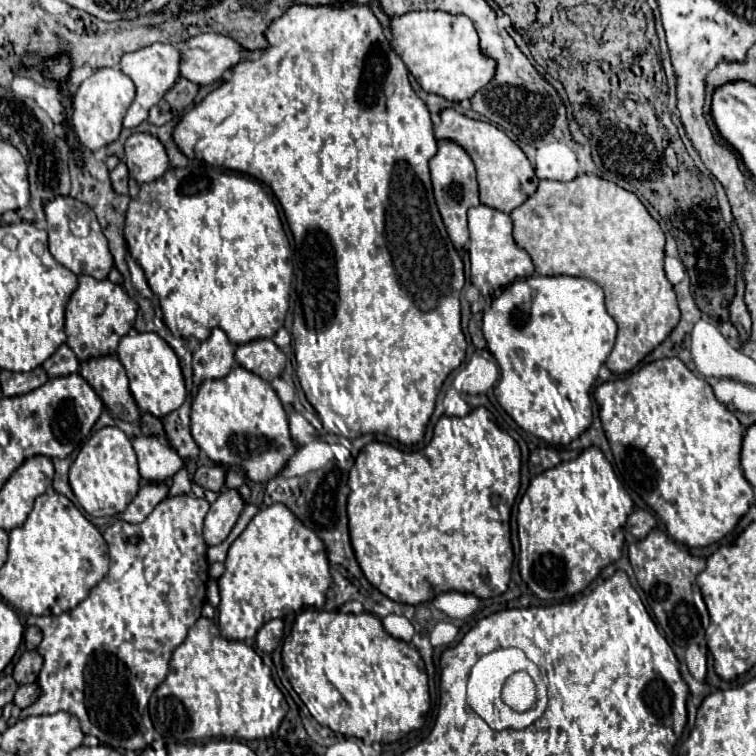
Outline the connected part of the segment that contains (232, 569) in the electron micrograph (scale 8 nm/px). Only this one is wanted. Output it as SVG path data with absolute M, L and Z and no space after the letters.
M271 505L261 509L245 527L245 531L233 541L225 559L225 573L219 577L219 629L225 639L251 639L257 631L271 619L285 617L289 613L303 611L305 607L321 609L325 605L327 589L331 587L333 577L329 573L329 557L325 551L325 543L317 537L315 531L305 527L295 513L283 505Z

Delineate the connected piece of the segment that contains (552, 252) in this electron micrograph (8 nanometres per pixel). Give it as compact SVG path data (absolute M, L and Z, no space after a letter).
M579 175L577 179L567 183L543 179L539 181L537 191L529 195L521 207L511 211L511 219L513 239L531 255L535 273L585 277L603 287L607 311L619 325L615 347L605 361L609 371L623 375L635 369L641 359L649 355L657 345L661 345L679 323L677 295L663 269L665 235L635 193L625 191L613 181L601 179L597 175Z

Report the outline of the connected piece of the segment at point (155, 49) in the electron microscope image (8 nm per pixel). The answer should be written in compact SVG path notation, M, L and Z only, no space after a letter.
M153 43L149 47L143 47L139 51L133 51L133 53L125 53L119 61L119 67L123 73L127 73L135 87L137 87L137 95L131 103L131 107L127 109L125 113L125 119L123 119L123 127L127 129L135 129L137 125L141 125L147 115L149 115L149 109L153 105L157 105L161 101L161 97L173 87L173 83L179 79L179 51L175 45L163 45L163 43Z

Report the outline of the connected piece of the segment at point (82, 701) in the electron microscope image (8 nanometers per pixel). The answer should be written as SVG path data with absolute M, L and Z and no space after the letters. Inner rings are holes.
M177 495L163 499L139 525L119 519L103 531L103 537L109 545L111 567L109 573L91 589L87 599L59 617L27 617L27 625L37 625L43 631L43 641L37 649L45 663L37 679L43 693L37 703L21 711L21 717L57 711L73 713L79 717L85 735L95 735L103 745L109 745L117 751L141 751L153 741L155 729L147 707L149 697L167 677L171 653L185 641L187 631L201 617L201 609L207 599L209 547L203 539L203 521L207 511L209 503L205 499ZM133 535L141 535L137 545L129 543Z

